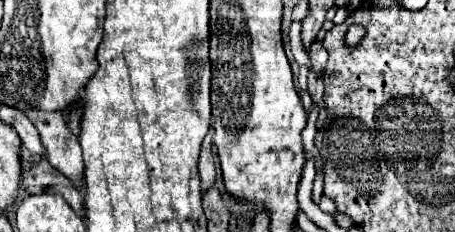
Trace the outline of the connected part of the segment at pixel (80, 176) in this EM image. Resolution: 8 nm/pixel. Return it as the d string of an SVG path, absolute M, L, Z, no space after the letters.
M26 110L28 118L32 118L32 124L40 130L42 142L48 148L48 162L60 170L66 178L74 182L78 190L82 190L84 184L84 164L80 154L78 138L72 134L72 130L66 126L62 114L48 114L44 110Z

